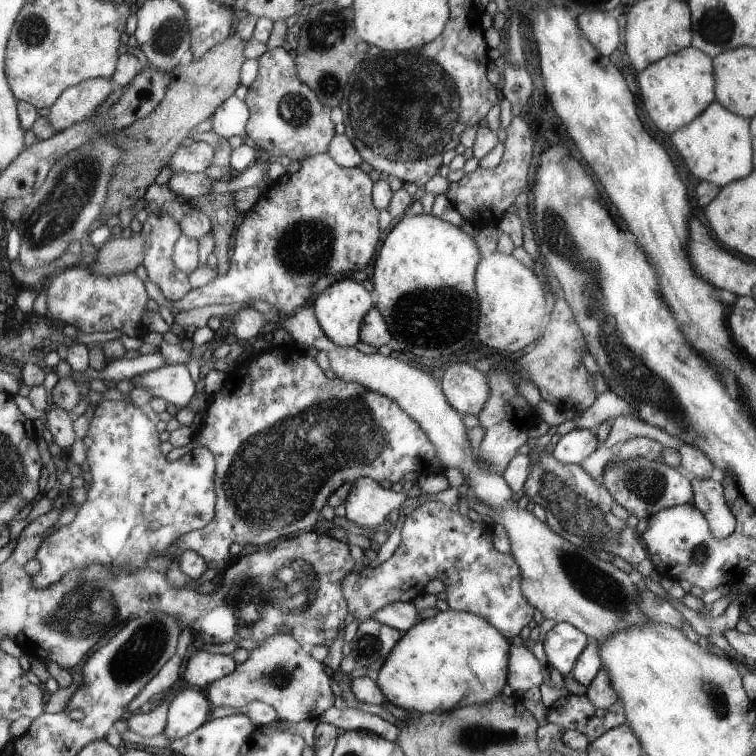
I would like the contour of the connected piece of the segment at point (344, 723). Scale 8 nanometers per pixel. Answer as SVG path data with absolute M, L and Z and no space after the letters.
M334 707L328 708L320 716L319 720L336 726L341 732L348 730L370 731L372 734L381 735L389 741L398 741L399 728L382 719L380 716L365 713L351 707L344 710Z

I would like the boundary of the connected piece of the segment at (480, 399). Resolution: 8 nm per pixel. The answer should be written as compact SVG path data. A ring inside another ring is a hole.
M464 362L452 364L444 372L442 390L448 404L461 415L479 416L489 400L490 383L485 373Z

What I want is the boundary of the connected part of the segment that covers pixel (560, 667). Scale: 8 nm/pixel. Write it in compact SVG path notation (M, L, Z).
M555 623L545 634L543 642L548 667L556 668L563 677L568 676L589 641L589 636L572 624Z

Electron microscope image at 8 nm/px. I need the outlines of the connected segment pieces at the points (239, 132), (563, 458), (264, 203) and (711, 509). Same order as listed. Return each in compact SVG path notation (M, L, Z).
M232 94L209 116L211 130L222 138L241 136L247 139L246 125L249 122L249 105L245 99Z
M576 428L560 438L553 450L554 456L563 463L580 463L580 460L588 454L592 454L598 448L596 434L590 429Z
M328 153L306 157L284 177L261 194L258 202L245 212L242 224L235 229L230 249L229 270L224 276L214 278L202 288L190 290L184 298L172 302L172 312L188 312L208 304L233 304L238 302L268 302L282 316L289 316L310 300L310 286L318 278L332 274L350 276L362 270L374 256L380 240L378 209L374 206L373 182L360 167L338 166Z
M692 478L694 485L693 504L709 520L709 526L717 538L730 536L736 520L725 497L725 486L718 480Z

